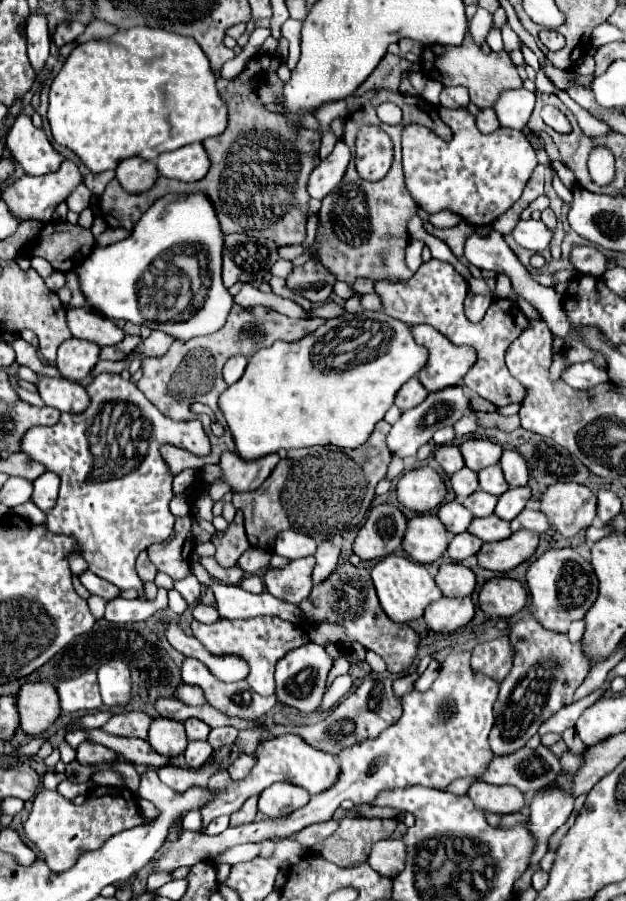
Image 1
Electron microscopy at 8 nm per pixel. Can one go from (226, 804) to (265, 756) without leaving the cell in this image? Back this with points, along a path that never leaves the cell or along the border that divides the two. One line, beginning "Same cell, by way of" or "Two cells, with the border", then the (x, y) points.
Same cell, by way of (230, 807)

